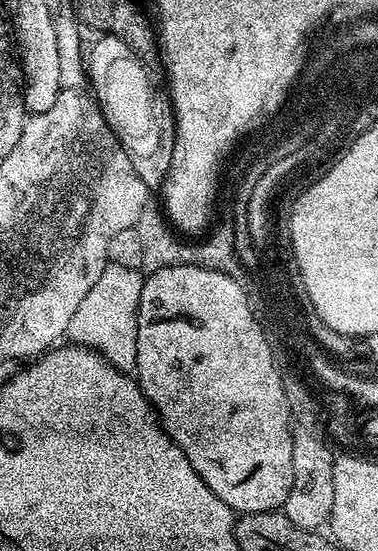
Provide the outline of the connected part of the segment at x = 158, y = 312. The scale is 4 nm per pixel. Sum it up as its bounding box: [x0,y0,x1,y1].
[133,264,293,514]

